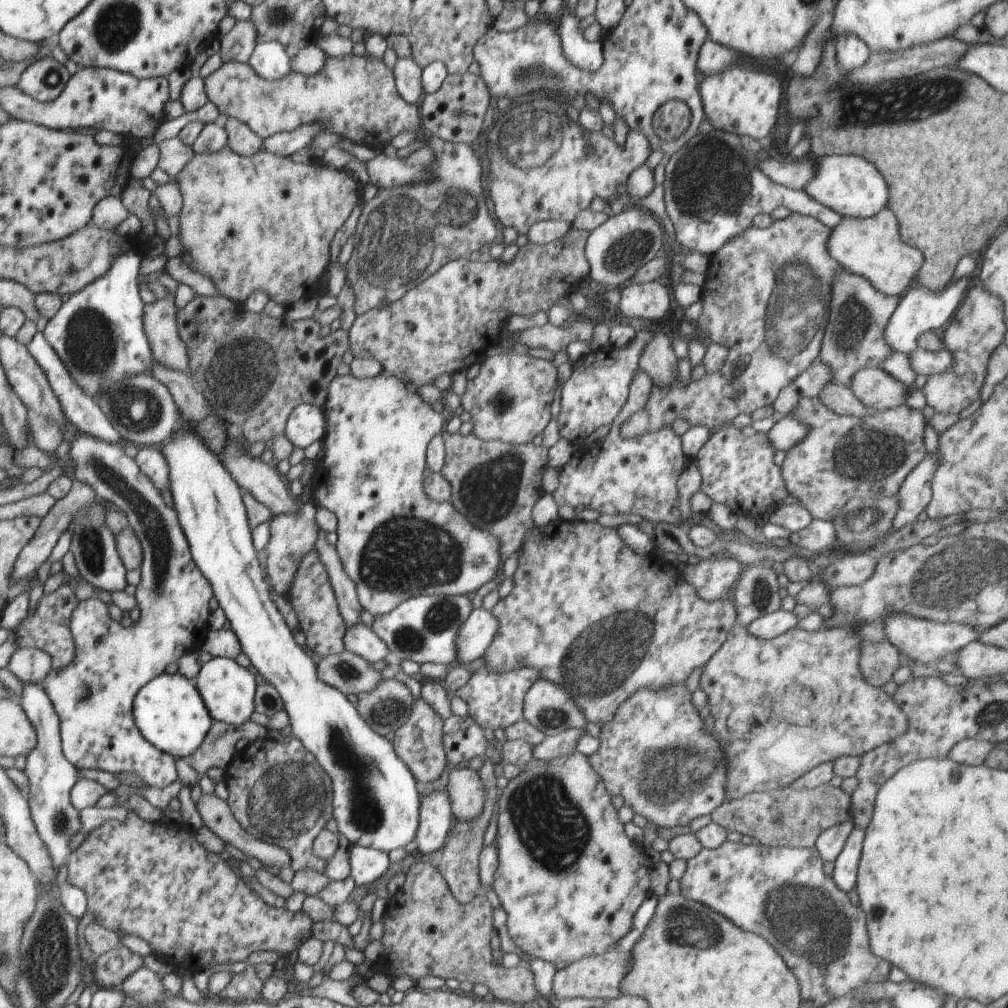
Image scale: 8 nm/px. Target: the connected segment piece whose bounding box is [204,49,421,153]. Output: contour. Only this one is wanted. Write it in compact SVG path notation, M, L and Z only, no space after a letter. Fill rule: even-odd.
M362 49L343 58L327 56L324 69L315 76L305 76L292 71L289 76L280 81L266 81L254 71L250 64L233 61L224 63L209 75L204 80L205 92L223 118L233 117L240 120L263 140L282 131L295 130L303 123L320 121L336 134L352 138L357 144L370 147L379 153L399 132L405 130L421 132L419 131L421 117L418 105L410 105L399 97L393 70L390 70L383 60L371 58Z

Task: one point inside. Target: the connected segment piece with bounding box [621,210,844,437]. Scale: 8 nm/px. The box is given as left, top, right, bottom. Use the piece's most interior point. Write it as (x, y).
(767, 293)

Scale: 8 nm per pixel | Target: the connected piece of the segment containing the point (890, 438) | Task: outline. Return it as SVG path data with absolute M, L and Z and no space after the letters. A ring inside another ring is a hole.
M804 398L790 413L793 418L800 416L806 420L807 436L787 452L782 462L782 479L786 489L800 500L813 519L834 522L843 507L852 499L876 498L894 495L899 491L906 476L925 458L925 418L922 411L912 409L907 404L884 411L869 411L862 419L835 414L827 410L821 400Z

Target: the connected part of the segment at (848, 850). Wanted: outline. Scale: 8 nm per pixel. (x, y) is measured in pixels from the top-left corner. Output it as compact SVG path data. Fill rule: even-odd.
M854 826L840 855L834 862L833 882L842 893L849 893L856 885L858 860L862 852L865 830Z

